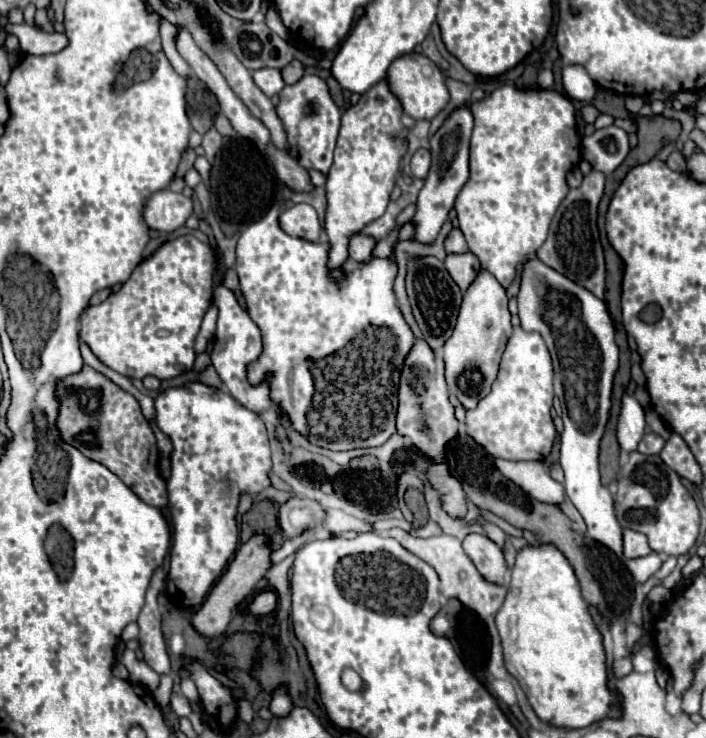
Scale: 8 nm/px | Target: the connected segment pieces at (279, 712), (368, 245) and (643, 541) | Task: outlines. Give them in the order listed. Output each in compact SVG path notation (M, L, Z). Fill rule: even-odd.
M278 689L272 693L272 703L270 703L270 711L276 715L276 717L282 717L282 715L288 715L292 709L292 701L290 697L286 695L286 689Z
M354 235L350 239L350 259L368 261L372 259L372 251L376 247L376 239L370 235Z
M622 531L624 535L624 555L628 559L634 559L634 557L644 557L648 555L652 549L648 547L648 539L646 535L638 533L638 531Z

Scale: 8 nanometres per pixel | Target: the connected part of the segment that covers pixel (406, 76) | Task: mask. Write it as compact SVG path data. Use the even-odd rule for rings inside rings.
M410 53L394 59L386 73L386 83L392 95L396 95L396 99L400 101L404 115L410 115L414 119L432 119L440 109L444 109L450 97L446 89L446 77L442 75L442 71L436 67L434 61L420 53Z

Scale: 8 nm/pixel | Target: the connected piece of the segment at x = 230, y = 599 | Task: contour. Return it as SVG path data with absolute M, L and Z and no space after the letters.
M256 533L252 535L246 543L242 543L238 547L238 553L234 557L234 561L228 565L226 573L222 575L222 579L212 587L210 595L206 597L206 601L202 603L202 609L194 615L192 623L194 627L204 635L204 637L218 637L226 631L228 623L230 623L230 615L232 611L258 587L258 583L264 579L264 575L268 573L268 569L272 567L270 561L272 555L272 545L270 545L270 537L264 533Z

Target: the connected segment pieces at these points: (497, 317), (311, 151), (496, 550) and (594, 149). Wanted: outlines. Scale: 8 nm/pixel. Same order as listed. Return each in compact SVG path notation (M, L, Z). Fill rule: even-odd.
M480 271L476 281L464 293L454 333L444 343L446 383L450 393L458 397L464 409L478 405L478 401L490 393L490 385L498 375L500 357L510 335L512 335L512 325L510 325L506 291L488 271Z
M304 75L298 83L286 85L280 91L278 115L288 133L290 155L298 157L298 163L304 169L316 169L326 175L332 165L334 147L340 129L340 109L332 99L326 81L318 75Z
M474 533L474 535L468 535L462 545L466 555L472 559L472 563L480 571L480 575L484 575L484 579L496 585L506 583L508 565L506 565L502 549L494 541L490 541L486 535Z
M616 125L598 129L590 137L582 139L582 157L604 175L610 175L624 161L628 151L628 135Z

